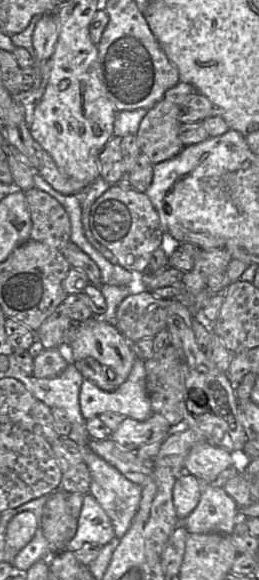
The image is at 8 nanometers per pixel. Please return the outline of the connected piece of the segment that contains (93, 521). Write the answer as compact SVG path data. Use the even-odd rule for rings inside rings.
M88 493L84 500L75 536L65 546L64 551L73 552L80 549L84 543L92 543L103 546L115 538L111 519L100 506L95 497Z

